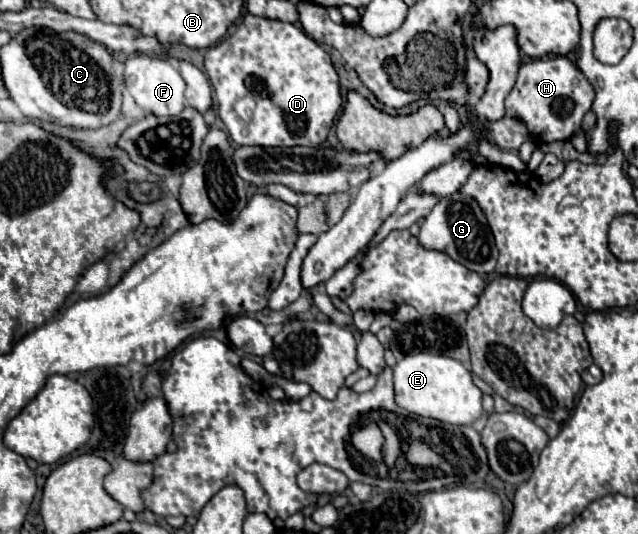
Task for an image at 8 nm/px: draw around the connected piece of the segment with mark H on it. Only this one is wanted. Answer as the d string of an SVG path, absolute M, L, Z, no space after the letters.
M552 55L520 65L516 85L506 97L506 115L520 119L528 127L534 143L554 143L570 139L580 131L582 117L590 111L592 101L594 87L582 71L568 57Z

